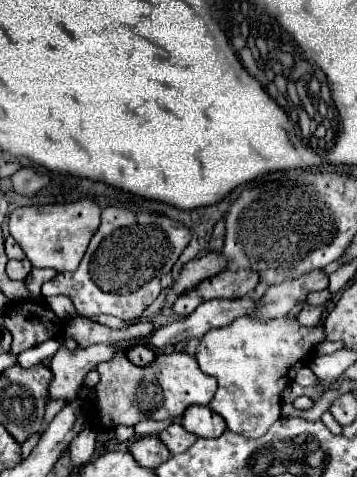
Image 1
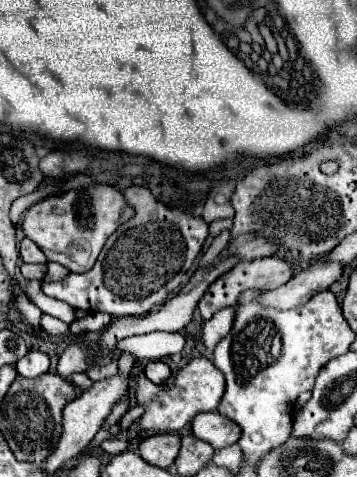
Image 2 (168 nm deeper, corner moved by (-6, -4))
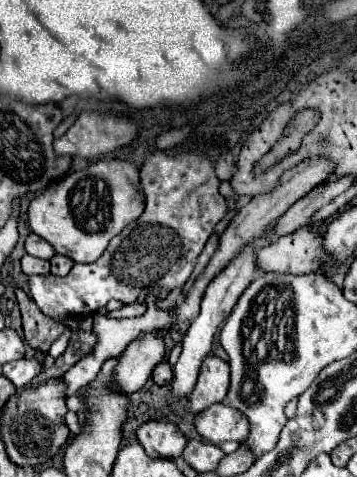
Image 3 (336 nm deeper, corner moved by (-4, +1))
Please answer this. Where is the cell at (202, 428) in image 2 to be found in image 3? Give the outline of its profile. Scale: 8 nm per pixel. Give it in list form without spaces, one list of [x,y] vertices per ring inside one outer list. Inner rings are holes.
[[[214,403],[198,413],[194,425],[196,431],[214,445],[224,441],[244,441],[248,435],[248,419],[226,403]]]

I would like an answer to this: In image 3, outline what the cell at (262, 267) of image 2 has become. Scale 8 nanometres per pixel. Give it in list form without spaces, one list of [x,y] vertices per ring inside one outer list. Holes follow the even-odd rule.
[[[308,227],[256,249],[256,263],[262,273],[306,275],[318,271],[324,261],[322,237]]]

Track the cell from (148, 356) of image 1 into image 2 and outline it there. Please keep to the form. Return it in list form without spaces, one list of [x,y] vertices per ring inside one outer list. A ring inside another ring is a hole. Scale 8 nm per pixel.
[[[148,362],[144,372],[146,372],[146,378],[154,384],[164,384],[170,378],[170,368],[164,362]]]

